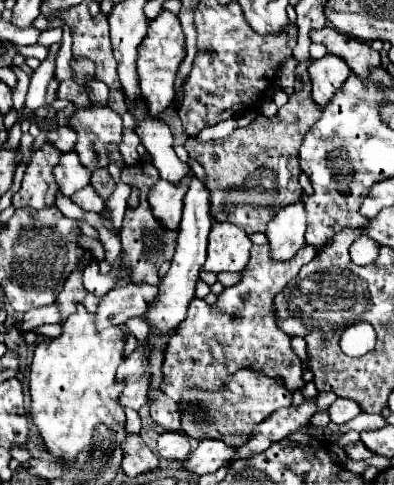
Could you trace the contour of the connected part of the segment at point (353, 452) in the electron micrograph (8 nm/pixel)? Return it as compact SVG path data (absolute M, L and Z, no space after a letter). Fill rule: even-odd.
M363 441L345 445L345 453L347 453L347 457L353 459L353 461L361 461L361 459L369 459L369 457L373 457L373 453L367 451L367 447L363 447Z

